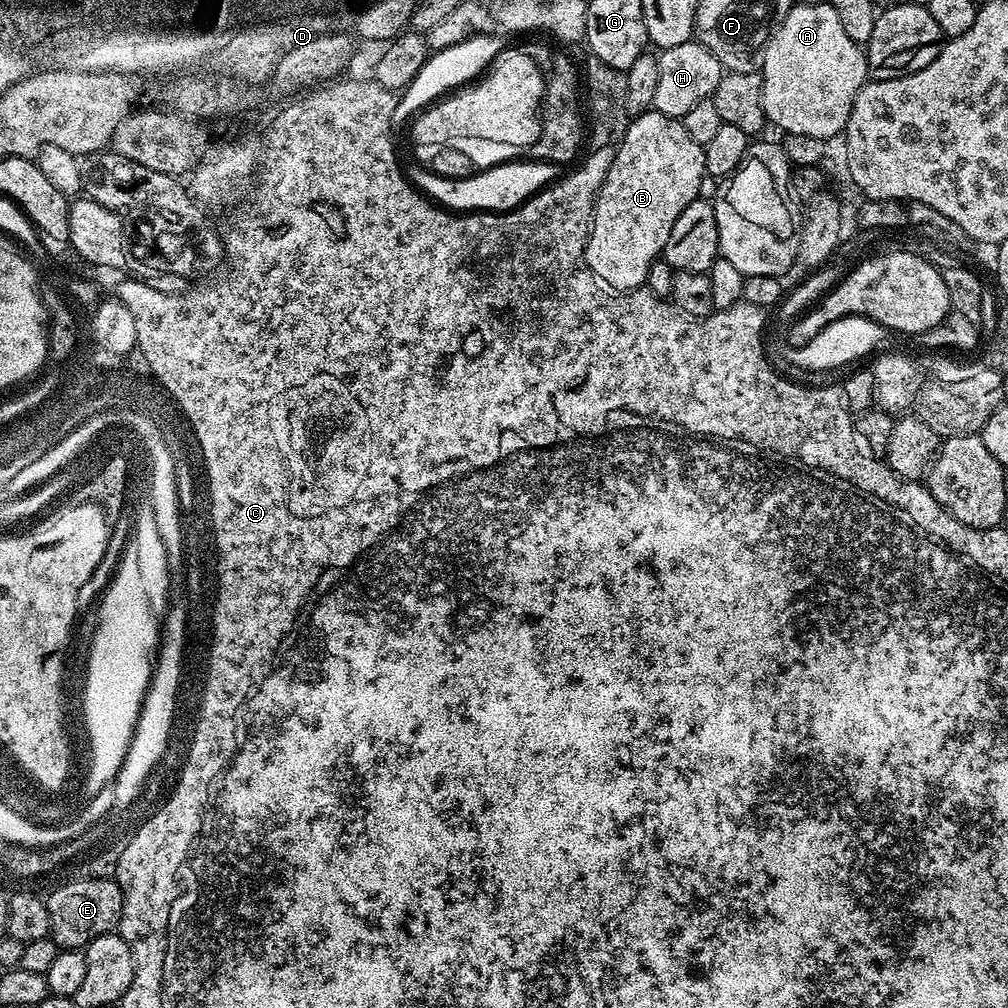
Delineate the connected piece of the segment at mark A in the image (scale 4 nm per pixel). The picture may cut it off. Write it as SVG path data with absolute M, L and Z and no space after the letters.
M796 2L764 45L762 75L765 121L769 125L777 124L781 133L789 136L809 136L828 142L831 136L839 137L848 125L854 98L869 79L868 58L865 49L847 37L846 30L842 30L842 22L838 14L834 14L831 3L806 6L803 2Z

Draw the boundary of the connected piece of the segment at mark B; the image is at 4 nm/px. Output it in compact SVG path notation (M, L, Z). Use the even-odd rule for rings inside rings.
M655 110L635 117L615 149L614 162L610 162L610 170L596 191L596 205L584 247L584 263L601 285L623 294L647 285L650 266L661 259L666 238L670 238L674 222L678 222L678 214L682 214L682 210L701 195L700 183L706 180L706 173L704 145L694 142L694 138L686 134L680 120Z

